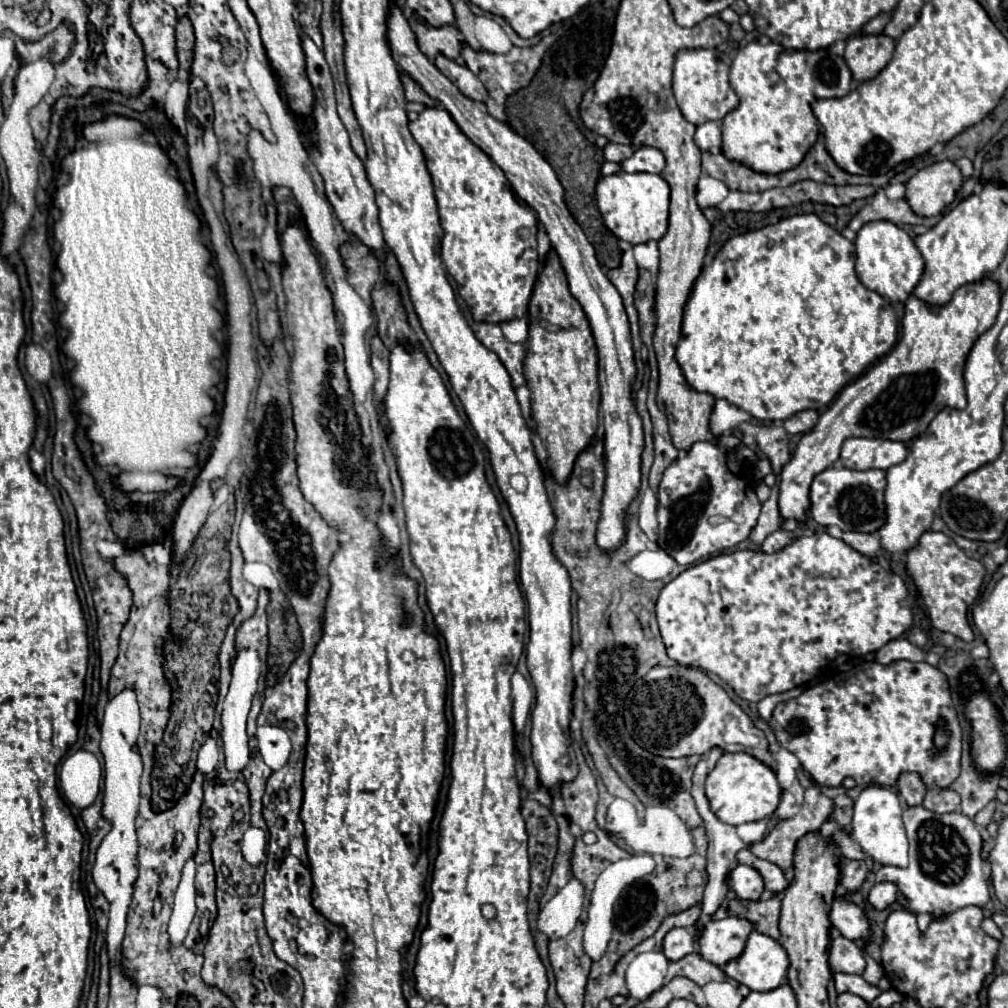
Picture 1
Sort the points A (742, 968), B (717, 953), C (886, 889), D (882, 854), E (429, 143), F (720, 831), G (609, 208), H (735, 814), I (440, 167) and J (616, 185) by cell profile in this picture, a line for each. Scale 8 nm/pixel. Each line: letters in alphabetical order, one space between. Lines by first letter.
A
B
C
D
E I
F
G J
H

